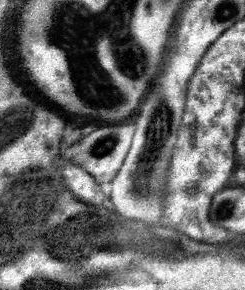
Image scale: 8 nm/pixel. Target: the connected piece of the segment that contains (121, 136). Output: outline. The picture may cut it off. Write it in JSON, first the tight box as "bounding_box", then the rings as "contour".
{"bounding_box":[62,124,134,183],"contour":[[[120,124],[120,126],[99,126],[87,136],[77,141],[74,146],[62,146],[64,160],[72,160],[74,164],[80,165],[90,176],[94,177],[96,183],[110,183],[123,165],[124,158],[130,150],[134,134],[134,124]]]}

